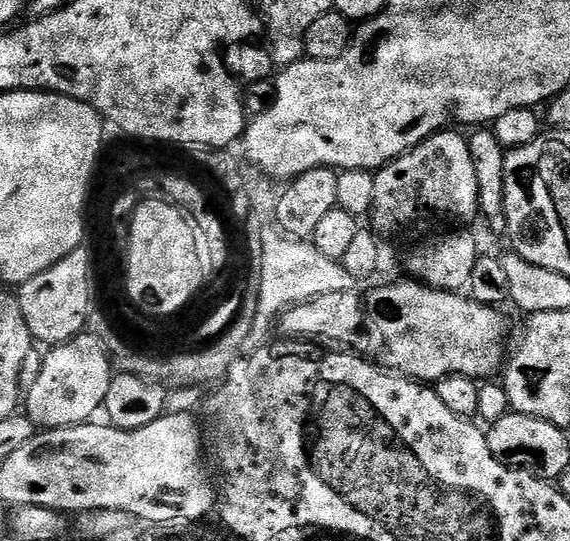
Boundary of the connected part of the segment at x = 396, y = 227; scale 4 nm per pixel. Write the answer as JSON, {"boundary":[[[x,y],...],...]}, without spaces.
{"boundary":[[[453,128],[437,131],[373,174],[375,196],[371,226],[378,235],[397,234],[415,225],[420,214],[438,214],[457,222],[478,217],[479,184],[476,183],[475,160],[471,160],[468,137],[456,132],[461,133]]]}

